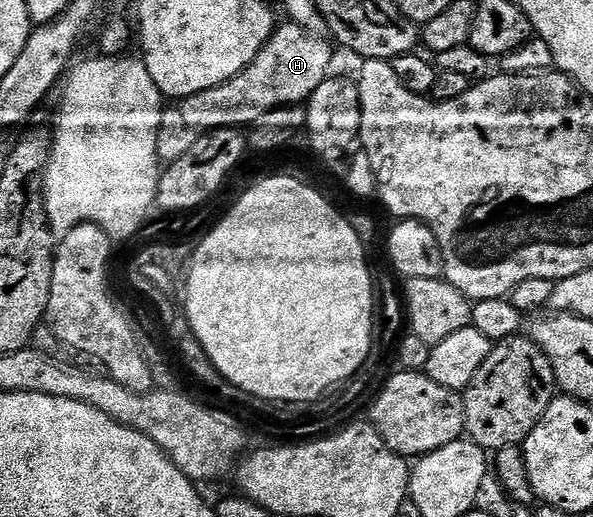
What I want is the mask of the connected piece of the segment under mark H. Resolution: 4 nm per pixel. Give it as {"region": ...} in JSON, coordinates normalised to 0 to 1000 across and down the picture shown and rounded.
{"region":[[[496,46],[472,48],[457,75],[398,151],[379,162],[332,178],[325,186],[283,203],[275,215],[272,248],[265,263],[270,315],[295,317],[327,292],[332,271],[359,251],[422,246],[447,217],[474,203],[494,205],[519,195],[545,153],[560,141],[560,83],[533,60]]]}

